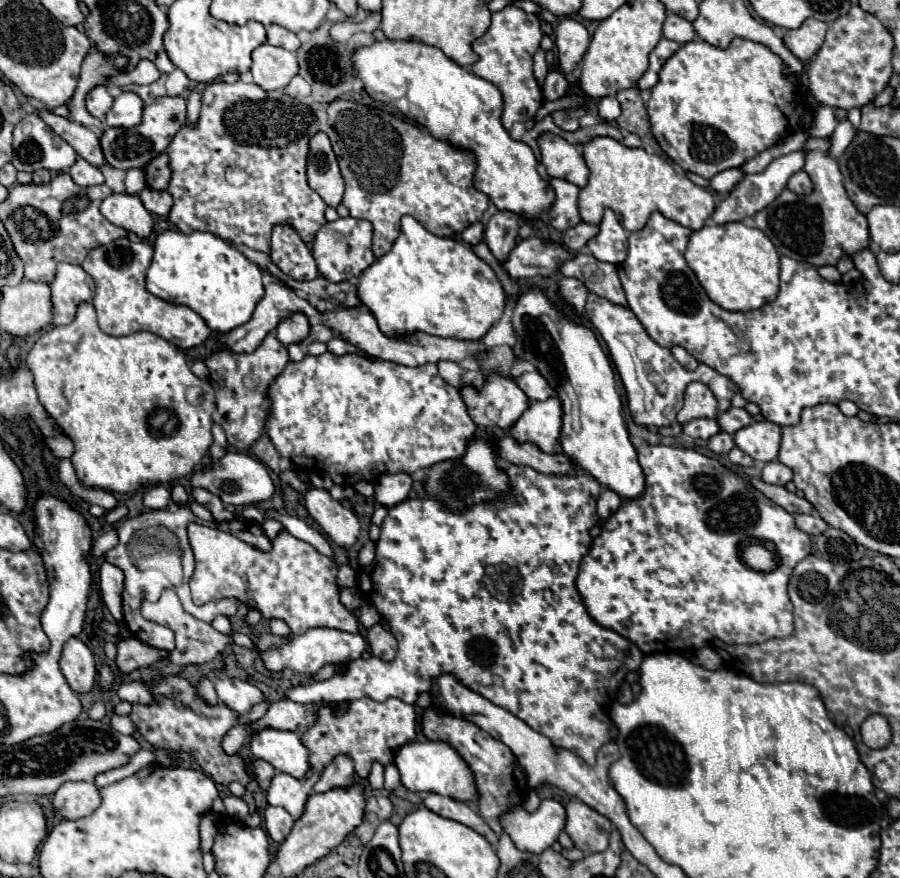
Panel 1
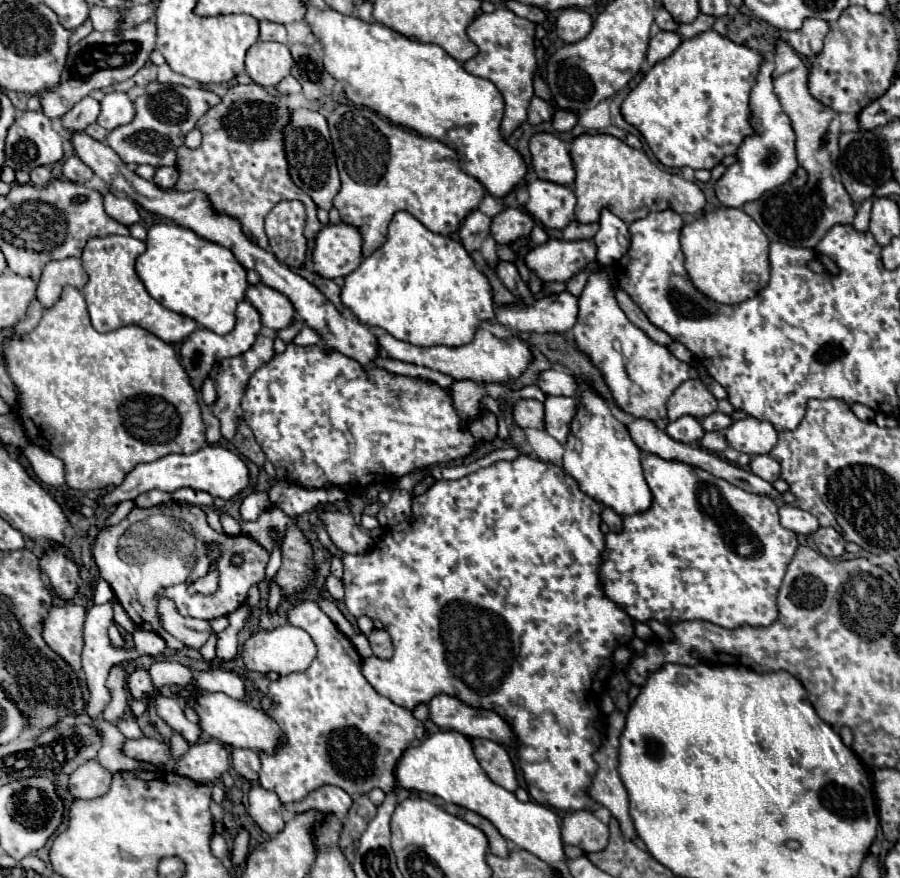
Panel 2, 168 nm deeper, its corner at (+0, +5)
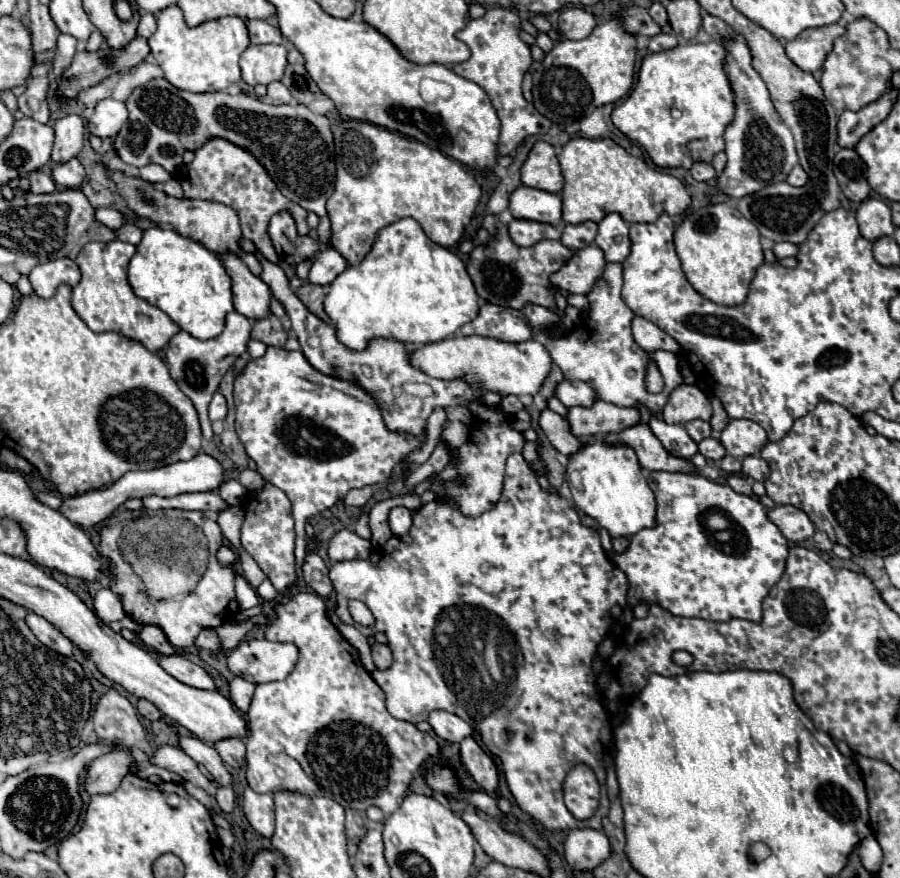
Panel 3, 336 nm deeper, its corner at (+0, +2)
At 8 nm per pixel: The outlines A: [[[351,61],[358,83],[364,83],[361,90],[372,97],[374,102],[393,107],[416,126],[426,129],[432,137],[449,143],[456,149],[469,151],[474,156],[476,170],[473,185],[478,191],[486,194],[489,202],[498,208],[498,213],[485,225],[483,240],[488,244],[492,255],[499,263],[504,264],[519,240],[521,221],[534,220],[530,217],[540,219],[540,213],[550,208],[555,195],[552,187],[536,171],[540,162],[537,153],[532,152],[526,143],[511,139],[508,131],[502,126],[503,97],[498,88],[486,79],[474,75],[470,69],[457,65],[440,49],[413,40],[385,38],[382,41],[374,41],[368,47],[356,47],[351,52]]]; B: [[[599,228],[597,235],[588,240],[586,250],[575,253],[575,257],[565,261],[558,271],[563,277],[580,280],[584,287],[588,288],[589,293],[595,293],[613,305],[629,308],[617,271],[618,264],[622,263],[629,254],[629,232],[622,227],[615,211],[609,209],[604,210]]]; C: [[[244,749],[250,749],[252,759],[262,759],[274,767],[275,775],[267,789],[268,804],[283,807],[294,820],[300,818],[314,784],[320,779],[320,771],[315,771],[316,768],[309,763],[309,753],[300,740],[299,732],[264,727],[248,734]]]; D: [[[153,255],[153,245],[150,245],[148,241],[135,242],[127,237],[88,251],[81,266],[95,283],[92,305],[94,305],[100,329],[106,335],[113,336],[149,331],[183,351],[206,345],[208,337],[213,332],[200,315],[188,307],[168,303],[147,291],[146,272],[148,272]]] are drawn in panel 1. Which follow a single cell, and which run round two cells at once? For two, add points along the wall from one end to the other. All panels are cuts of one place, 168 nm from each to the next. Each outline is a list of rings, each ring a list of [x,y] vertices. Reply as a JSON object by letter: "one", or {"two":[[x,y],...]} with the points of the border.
{"A":{"two":[[498,210],[511,210],[522,219]]},"B":{"two":[[585,250],[588,250],[599,260],[611,262],[616,266]]},"C":{"two":[[313,768],[301,778],[281,770],[275,770]]},"D":"one"}

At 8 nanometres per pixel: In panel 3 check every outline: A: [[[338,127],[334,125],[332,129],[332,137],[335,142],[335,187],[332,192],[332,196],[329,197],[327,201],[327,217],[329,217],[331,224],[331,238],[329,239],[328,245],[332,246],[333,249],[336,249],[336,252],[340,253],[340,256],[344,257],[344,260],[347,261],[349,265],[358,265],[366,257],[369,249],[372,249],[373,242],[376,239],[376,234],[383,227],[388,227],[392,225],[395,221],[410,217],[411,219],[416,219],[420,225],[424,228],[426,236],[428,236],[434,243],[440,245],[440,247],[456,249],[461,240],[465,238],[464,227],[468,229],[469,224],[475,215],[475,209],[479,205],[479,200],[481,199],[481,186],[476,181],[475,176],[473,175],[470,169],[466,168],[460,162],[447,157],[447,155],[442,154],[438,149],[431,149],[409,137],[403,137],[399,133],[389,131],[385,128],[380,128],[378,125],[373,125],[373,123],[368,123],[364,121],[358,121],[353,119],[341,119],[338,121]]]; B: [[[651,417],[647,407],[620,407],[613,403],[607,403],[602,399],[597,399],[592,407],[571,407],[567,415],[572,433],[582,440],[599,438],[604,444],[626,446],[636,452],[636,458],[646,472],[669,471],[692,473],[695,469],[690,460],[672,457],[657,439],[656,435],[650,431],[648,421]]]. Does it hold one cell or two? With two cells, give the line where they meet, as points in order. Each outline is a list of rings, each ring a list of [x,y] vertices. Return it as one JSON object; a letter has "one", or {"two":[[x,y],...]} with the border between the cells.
{"A":"one","B":{"two":[[639,407],[640,421],[637,424],[618,432],[607,432],[599,438]]}}

